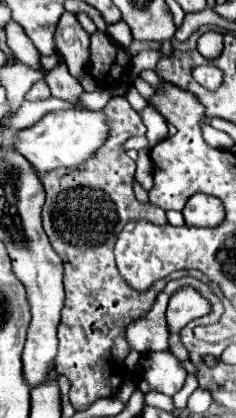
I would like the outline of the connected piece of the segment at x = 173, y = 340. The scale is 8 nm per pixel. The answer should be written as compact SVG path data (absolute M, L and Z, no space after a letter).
M184 287L178 293L172 295L170 303L168 303L168 327L170 327L170 347L168 351L172 351L172 355L176 355L176 359L184 361L188 359L186 347L180 341L180 331L186 323L190 323L196 317L203 317L211 312L211 305L192 287Z

